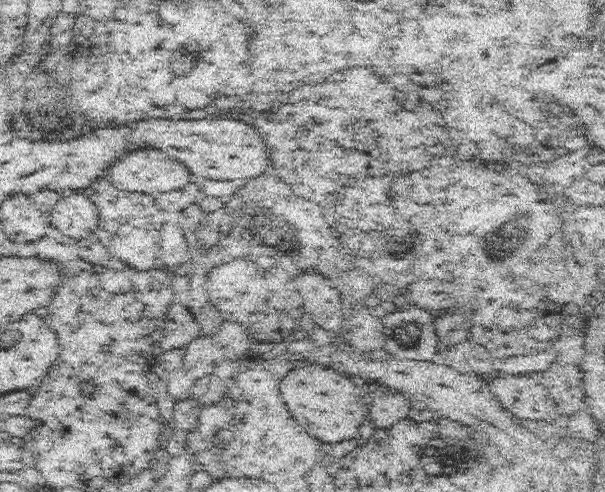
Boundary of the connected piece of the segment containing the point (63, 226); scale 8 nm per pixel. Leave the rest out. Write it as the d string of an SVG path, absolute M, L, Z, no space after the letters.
M82 191L65 193L55 202L47 217L54 236L59 240L70 241L94 239L99 221L97 206Z

